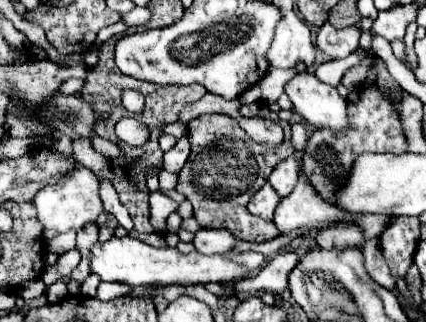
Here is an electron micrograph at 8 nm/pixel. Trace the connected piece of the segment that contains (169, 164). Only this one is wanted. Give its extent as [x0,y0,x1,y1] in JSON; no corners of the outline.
[164,137,190,173]

